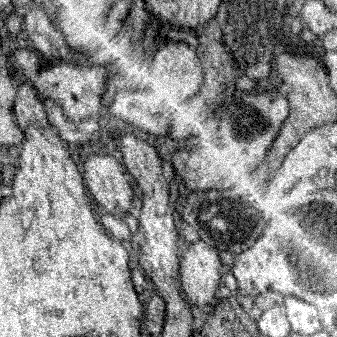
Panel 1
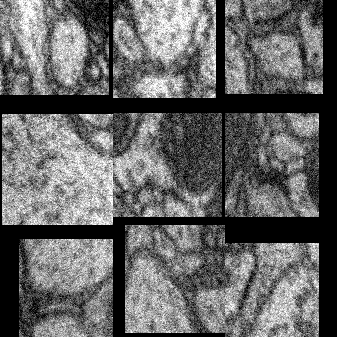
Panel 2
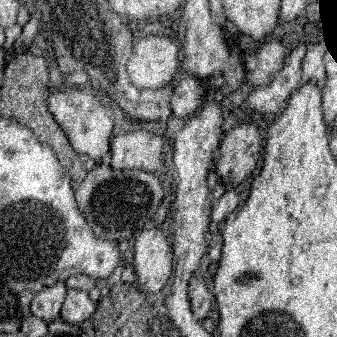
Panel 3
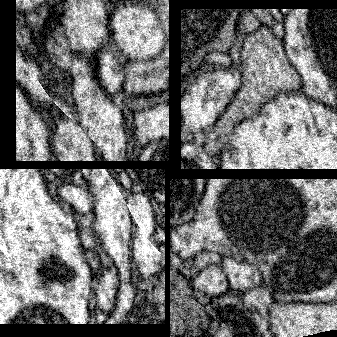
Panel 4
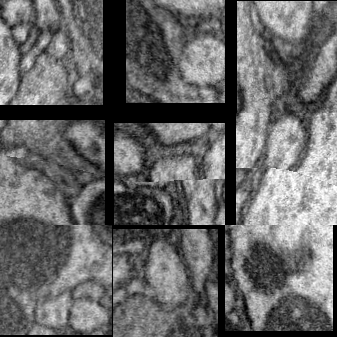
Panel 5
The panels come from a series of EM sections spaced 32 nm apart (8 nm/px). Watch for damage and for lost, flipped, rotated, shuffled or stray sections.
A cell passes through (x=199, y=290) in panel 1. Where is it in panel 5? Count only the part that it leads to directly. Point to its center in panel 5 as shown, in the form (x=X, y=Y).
(x=165, y=270)

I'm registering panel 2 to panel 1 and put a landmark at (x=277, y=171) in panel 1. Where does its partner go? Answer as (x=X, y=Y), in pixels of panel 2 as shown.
(x=252, y=324)

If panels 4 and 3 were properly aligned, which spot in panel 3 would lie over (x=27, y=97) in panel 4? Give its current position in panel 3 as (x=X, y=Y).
(x=286, y=100)

